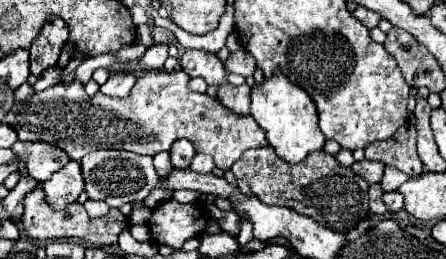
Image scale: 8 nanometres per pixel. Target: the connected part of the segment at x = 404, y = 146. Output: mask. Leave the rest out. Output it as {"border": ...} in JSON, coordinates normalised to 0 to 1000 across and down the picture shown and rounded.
{"border":[[[908,475],[899,483],[899,498],[890,498],[890,514],[877,537],[827,552],[818,568],[818,614],[854,622],[859,637],[881,637],[917,683],[935,683],[944,668],[948,629],[935,606],[930,537],[930,490],[922,475]]]}

